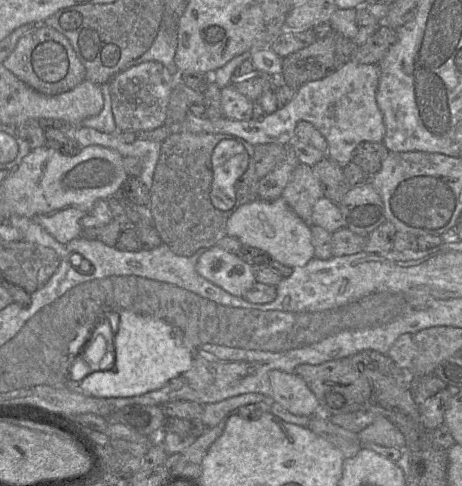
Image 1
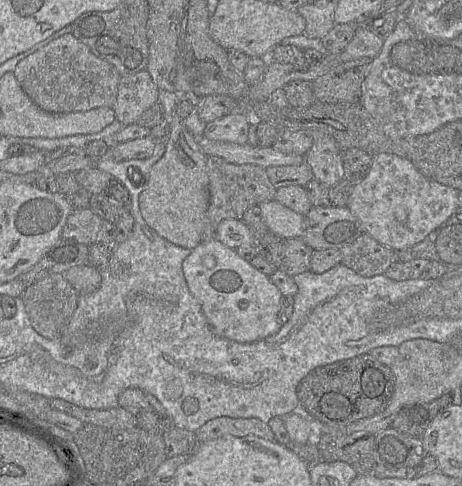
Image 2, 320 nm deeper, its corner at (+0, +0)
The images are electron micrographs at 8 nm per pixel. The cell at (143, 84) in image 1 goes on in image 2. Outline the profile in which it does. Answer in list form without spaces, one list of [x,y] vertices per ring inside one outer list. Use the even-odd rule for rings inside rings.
[[[147,69],[135,74],[121,76],[117,100],[114,105],[116,119],[119,120],[123,126],[136,123],[146,110],[158,102],[158,96],[159,89]]]

